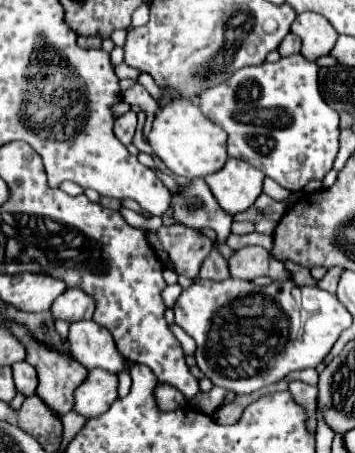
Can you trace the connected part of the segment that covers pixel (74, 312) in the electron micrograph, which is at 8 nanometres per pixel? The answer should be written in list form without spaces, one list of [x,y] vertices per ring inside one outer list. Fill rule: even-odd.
[[[68,288],[64,294],[60,294],[52,308],[50,308],[54,320],[66,320],[66,322],[78,322],[78,320],[90,320],[94,314],[94,302],[78,288]]]

